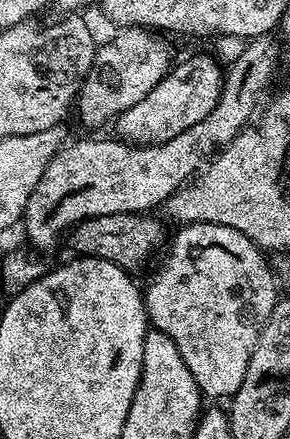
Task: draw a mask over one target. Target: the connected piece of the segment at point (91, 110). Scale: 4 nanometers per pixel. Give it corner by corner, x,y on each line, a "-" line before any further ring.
127,25
108,43
100,42
77,98
79,119
87,127
101,127
119,118
125,109
133,109
145,93
153,90
173,66
167,43
154,30
142,25

